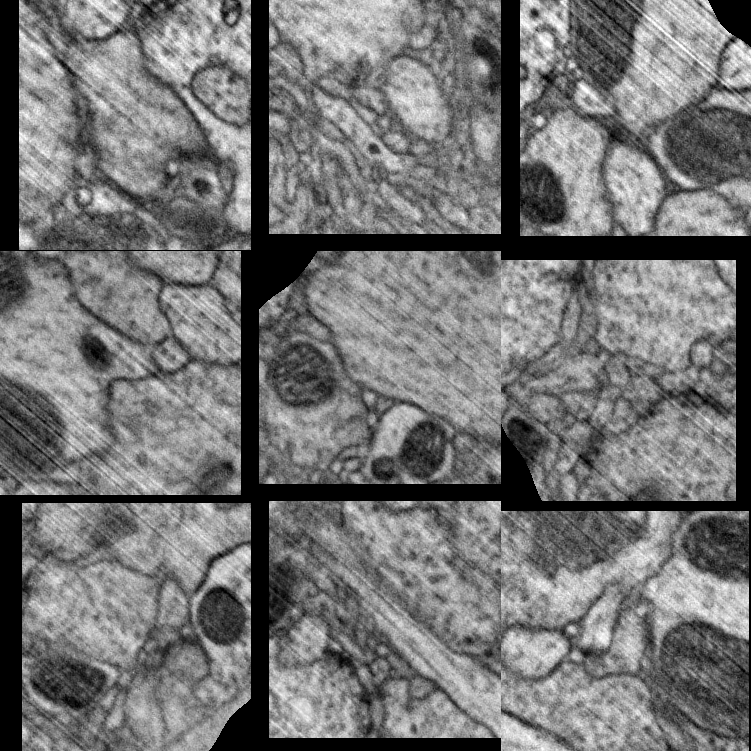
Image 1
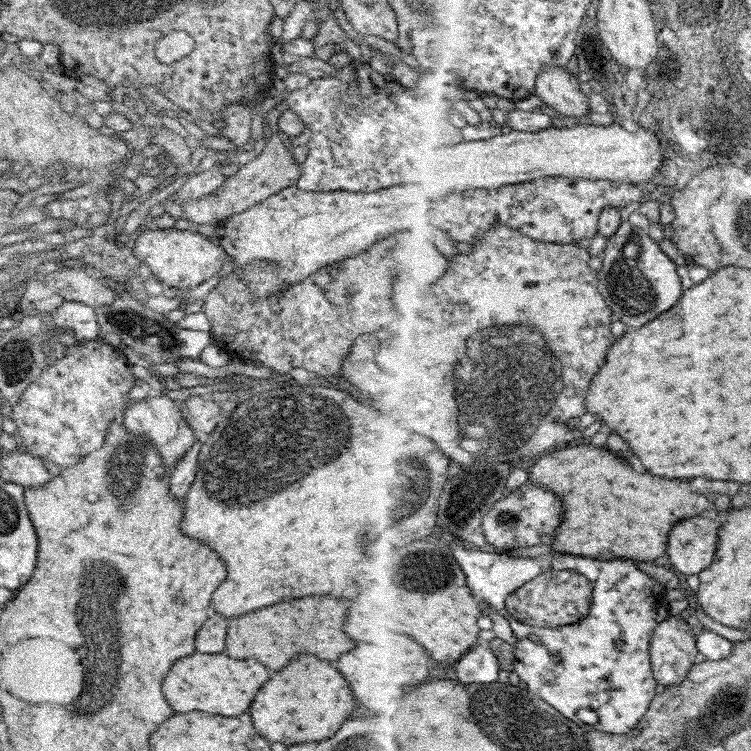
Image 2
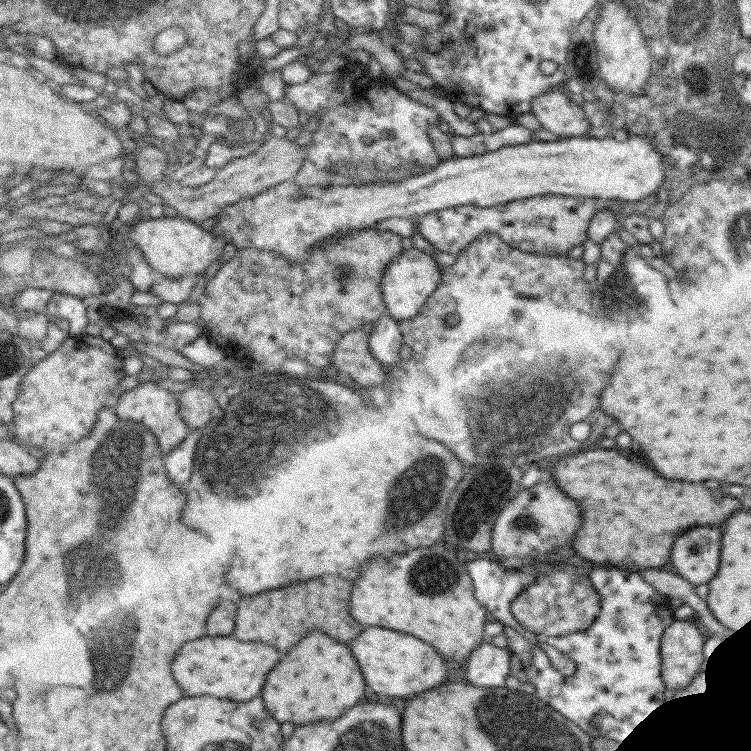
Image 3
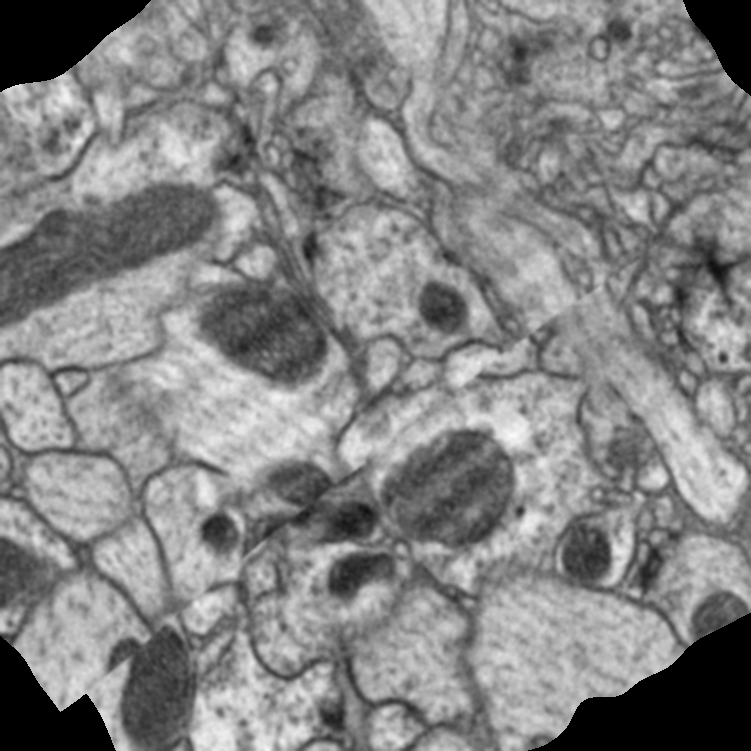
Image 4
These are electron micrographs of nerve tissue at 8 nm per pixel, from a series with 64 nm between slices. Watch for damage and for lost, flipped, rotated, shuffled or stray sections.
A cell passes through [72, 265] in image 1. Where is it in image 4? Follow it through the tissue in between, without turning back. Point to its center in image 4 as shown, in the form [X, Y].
[96, 411]

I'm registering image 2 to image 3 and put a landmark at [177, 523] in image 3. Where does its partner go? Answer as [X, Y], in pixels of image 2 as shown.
[184, 529]

